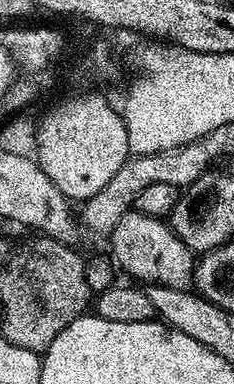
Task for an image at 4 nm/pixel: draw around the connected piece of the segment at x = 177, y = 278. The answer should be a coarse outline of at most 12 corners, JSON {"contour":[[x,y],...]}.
{"contour":[[132,208],[112,229],[115,265],[140,284],[187,290],[194,251]]}

